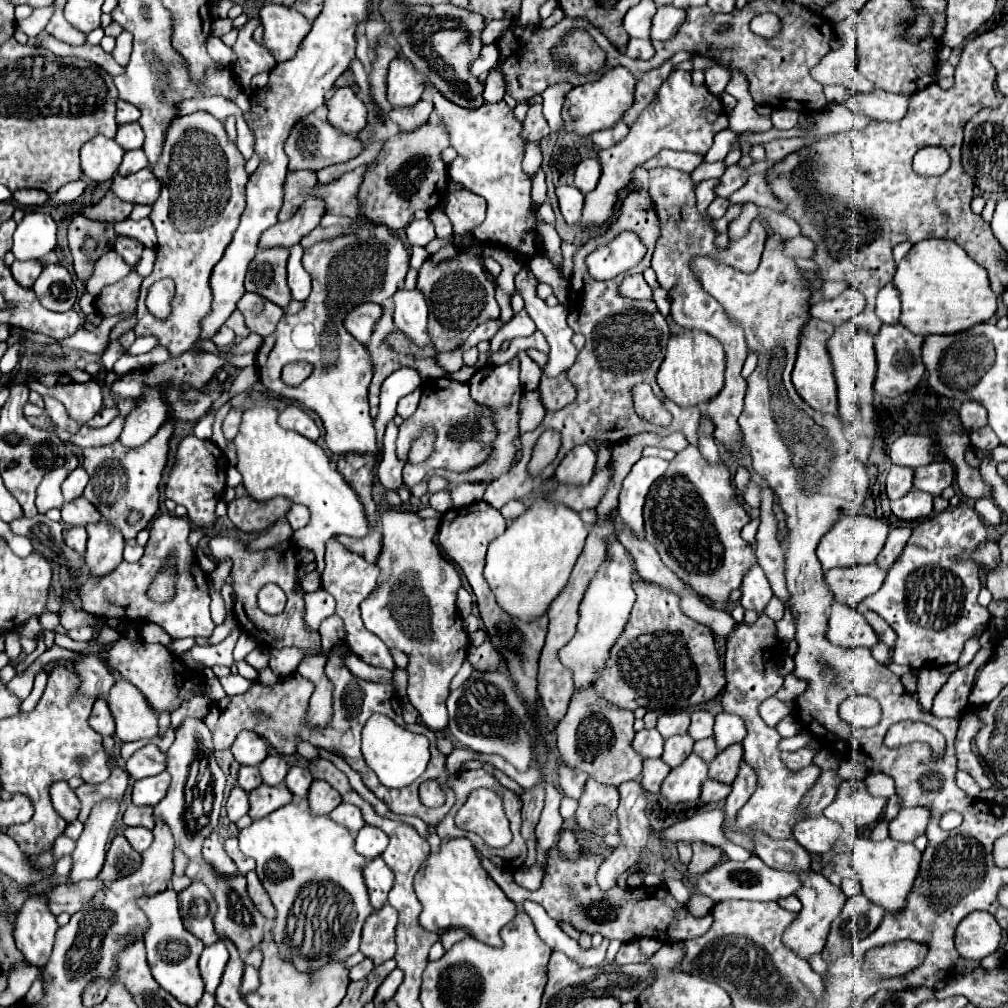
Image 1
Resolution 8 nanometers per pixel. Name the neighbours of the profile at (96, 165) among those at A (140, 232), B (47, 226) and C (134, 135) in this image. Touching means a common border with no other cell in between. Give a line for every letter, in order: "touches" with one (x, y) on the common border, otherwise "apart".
A: apart
B: apart
C: touches (119, 144)

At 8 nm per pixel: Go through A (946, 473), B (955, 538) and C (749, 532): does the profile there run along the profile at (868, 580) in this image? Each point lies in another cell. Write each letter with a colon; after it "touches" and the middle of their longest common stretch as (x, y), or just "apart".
A: apart
B: touches (875, 591)
C: apart

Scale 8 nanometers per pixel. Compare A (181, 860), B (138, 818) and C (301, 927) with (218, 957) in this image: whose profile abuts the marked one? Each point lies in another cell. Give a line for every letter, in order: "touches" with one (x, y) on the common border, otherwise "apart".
A: apart
B: apart
C: apart

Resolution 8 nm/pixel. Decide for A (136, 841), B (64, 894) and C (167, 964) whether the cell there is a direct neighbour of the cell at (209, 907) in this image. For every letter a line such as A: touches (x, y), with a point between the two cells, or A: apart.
A: apart
B: apart
C: touches (183, 923)

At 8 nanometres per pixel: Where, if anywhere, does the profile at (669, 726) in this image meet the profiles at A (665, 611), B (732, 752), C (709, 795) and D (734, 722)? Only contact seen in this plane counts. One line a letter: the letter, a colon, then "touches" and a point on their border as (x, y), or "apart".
A: touches (676, 711)
B: apart
C: apart
D: apart

